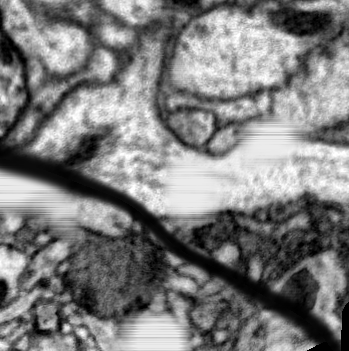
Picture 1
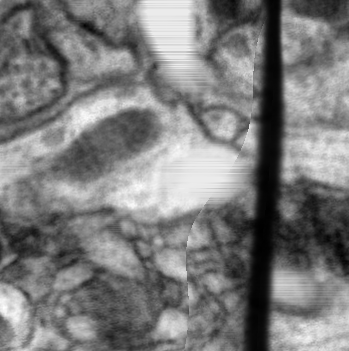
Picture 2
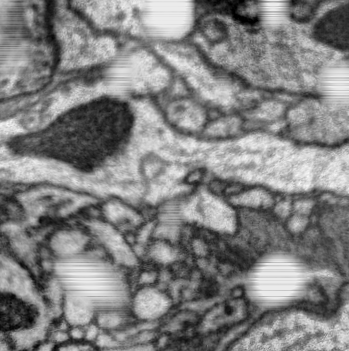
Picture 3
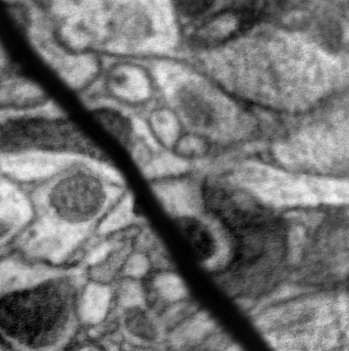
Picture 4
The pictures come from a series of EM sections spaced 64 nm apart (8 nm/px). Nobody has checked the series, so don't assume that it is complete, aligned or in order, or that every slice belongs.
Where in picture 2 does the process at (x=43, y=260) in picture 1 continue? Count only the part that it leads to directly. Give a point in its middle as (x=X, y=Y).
(x=69, y=279)

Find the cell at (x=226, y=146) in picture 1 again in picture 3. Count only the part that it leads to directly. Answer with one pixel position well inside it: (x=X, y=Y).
(x=225, y=126)

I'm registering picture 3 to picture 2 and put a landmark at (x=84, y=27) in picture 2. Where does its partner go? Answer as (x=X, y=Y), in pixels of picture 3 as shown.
(x=77, y=14)

